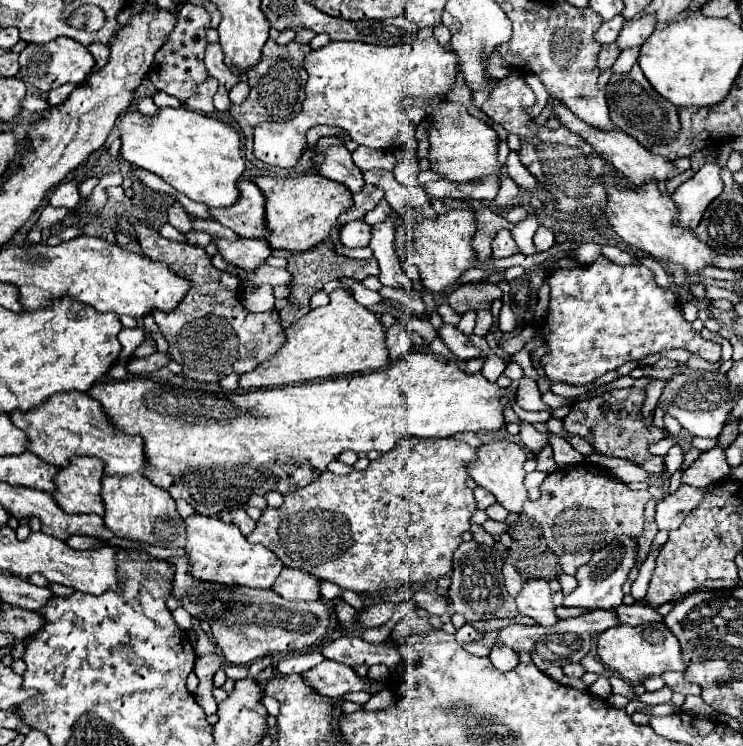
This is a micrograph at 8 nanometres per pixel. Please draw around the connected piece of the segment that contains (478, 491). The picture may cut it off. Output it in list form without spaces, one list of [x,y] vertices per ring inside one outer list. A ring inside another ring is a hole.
[[[476,487],[474,489],[474,497],[476,497],[476,507],[478,509],[488,509],[490,505],[496,503],[496,497],[490,491],[482,489],[482,487]]]

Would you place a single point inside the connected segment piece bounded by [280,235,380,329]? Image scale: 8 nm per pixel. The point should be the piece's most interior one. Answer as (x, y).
(311, 269)

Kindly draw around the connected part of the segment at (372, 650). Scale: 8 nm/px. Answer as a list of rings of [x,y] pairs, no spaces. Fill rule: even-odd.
[[[358,637],[336,639],[322,649],[322,655],[326,659],[338,661],[338,663],[344,663],[344,665],[350,665],[350,667],[360,665],[360,663],[364,663],[368,667],[384,663],[384,665],[392,667],[392,665],[402,661],[398,643],[392,643],[392,641],[368,643],[368,641],[362,641]]]

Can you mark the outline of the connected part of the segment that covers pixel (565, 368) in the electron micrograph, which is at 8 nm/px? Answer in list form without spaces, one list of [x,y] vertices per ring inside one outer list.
[[[600,257],[592,265],[574,269],[552,269],[546,281],[550,285],[550,305],[540,325],[540,333],[544,343],[548,345],[548,353],[540,359],[540,363],[544,375],[552,383],[560,381],[568,385],[588,385],[628,361],[644,361],[648,355],[660,353],[664,349],[686,349],[712,363],[720,359],[720,345],[714,341],[706,341],[700,333],[692,331],[690,323],[682,315],[682,307],[676,295],[672,291],[660,289],[652,279],[652,271],[644,265],[620,267],[606,257]]]

